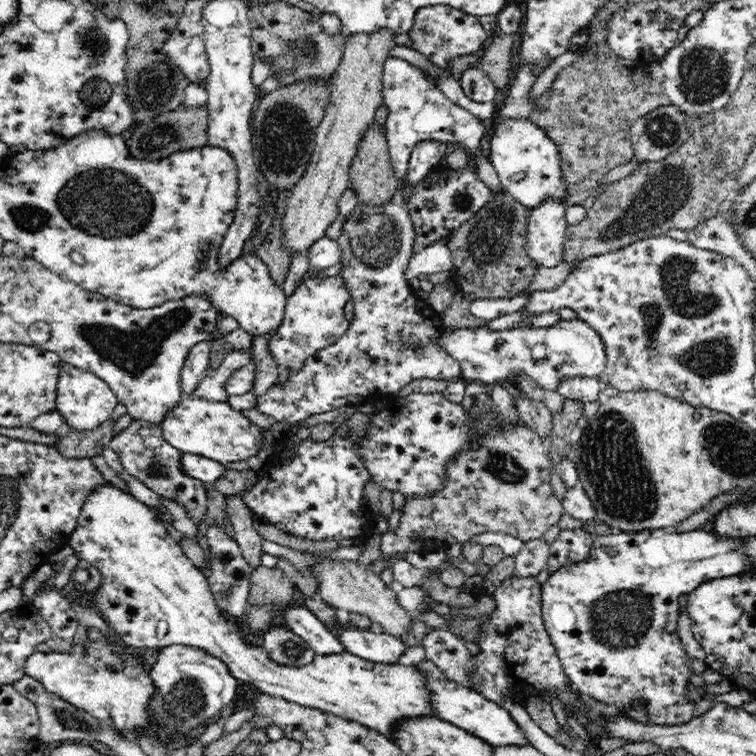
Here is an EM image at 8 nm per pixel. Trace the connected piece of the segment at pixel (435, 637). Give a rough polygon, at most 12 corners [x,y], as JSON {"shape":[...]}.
{"shape":[[450,631],[421,642],[444,677],[473,688],[473,656]]}

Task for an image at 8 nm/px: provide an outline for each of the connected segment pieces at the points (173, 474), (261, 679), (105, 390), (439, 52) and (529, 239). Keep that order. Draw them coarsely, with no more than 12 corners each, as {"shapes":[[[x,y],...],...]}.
{"shapes":[[[133,419],[112,437],[126,473],[206,519],[207,487],[160,424]],[[104,482],[69,546],[130,648],[201,647],[262,694],[359,722],[436,716],[428,675],[270,660],[157,512]],[[59,364],[55,412],[77,432],[111,418],[119,400],[108,383]],[[420,7],[411,49],[450,75],[490,39],[478,17]],[[566,203],[529,209],[523,252],[540,267],[563,262]]]}

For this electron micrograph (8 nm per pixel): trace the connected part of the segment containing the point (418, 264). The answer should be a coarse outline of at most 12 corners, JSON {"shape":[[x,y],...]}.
{"shape":[[447,241],[413,254],[404,272],[409,283],[419,274],[452,269]]}

